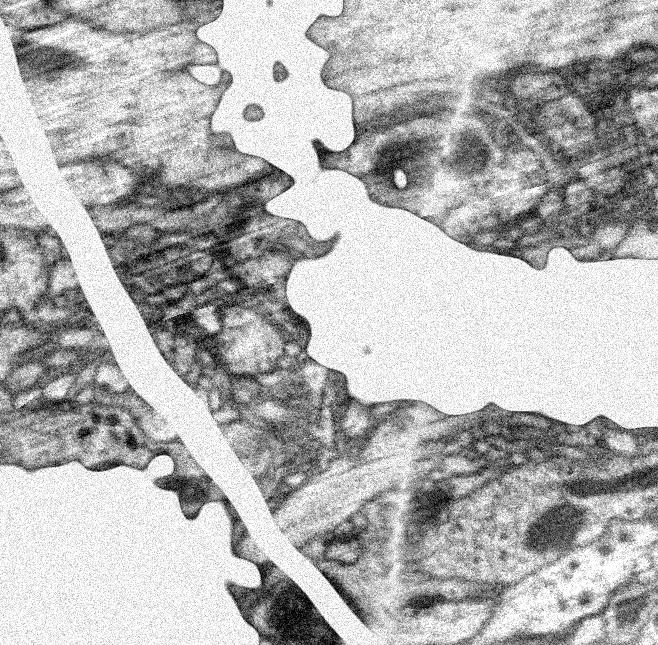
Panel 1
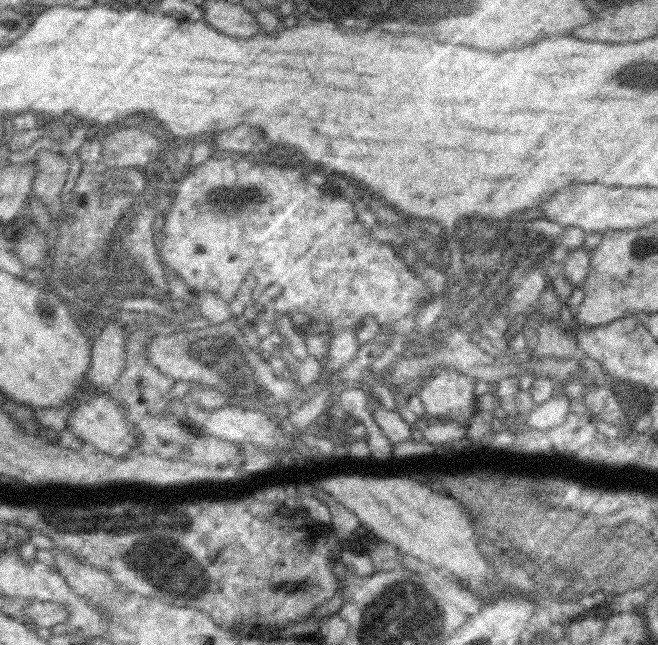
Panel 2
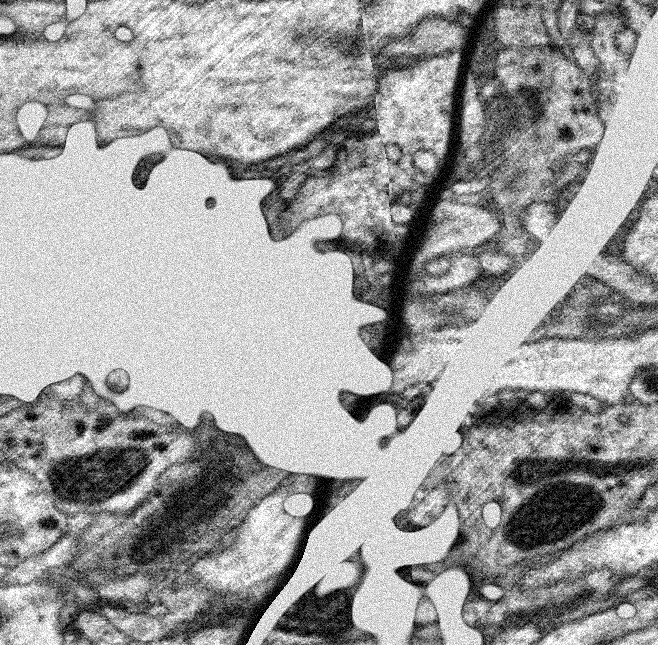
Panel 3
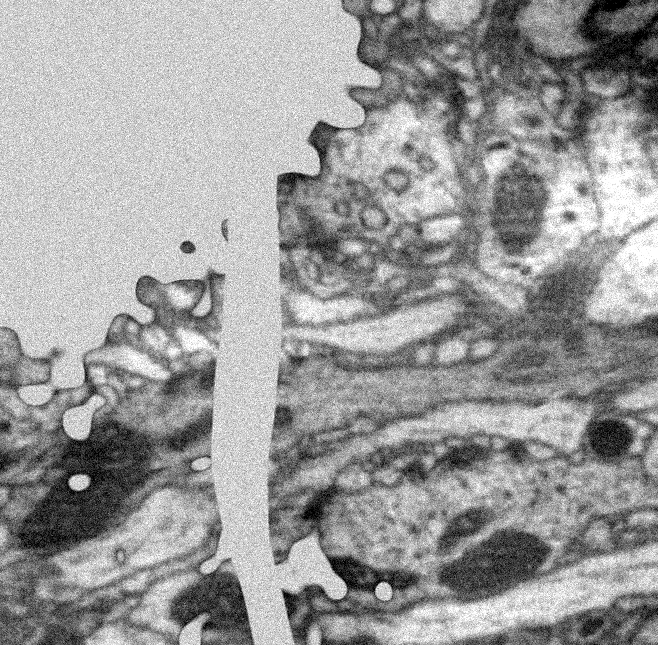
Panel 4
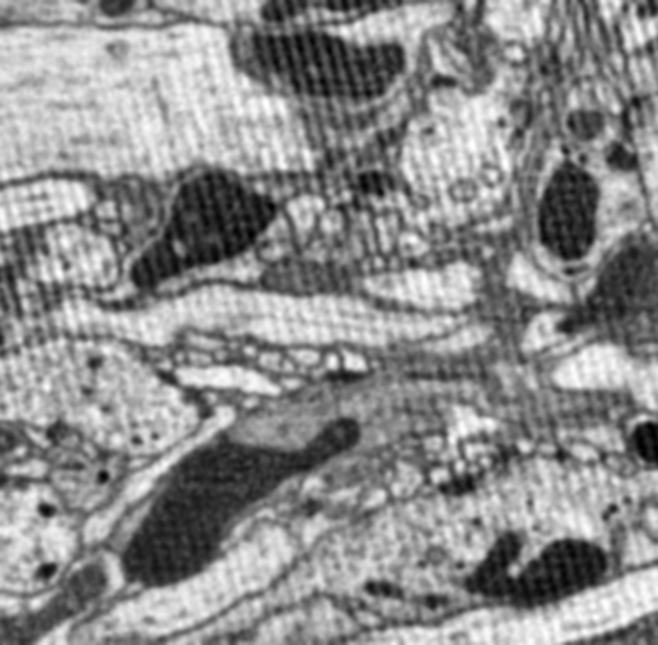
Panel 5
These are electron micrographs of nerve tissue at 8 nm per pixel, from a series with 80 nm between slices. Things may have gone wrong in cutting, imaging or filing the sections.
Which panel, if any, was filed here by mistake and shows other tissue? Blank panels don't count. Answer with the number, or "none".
none

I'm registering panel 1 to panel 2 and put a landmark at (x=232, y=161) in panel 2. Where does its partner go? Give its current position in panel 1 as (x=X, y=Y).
(x=429, y=117)

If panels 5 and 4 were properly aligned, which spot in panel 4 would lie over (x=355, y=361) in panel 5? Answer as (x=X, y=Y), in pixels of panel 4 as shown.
(x=293, y=344)

